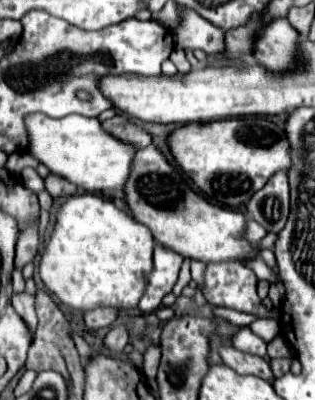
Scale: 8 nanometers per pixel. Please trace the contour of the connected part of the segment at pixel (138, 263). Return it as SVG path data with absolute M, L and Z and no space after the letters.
M82 191L70 195L56 211L56 225L40 255L38 273L44 287L72 309L86 311L98 305L106 307L110 305L118 309L136 307L146 287L144 273L152 269L152 249L154 249L154 237L146 225L138 223L134 217L130 217L130 213L120 211L110 199Z

